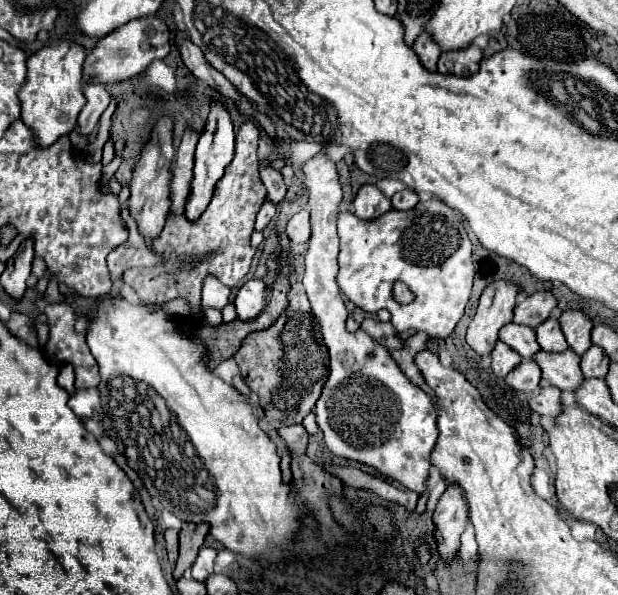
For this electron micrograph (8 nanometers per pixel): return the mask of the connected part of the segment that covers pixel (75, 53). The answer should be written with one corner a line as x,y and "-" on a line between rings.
60,37
54,43
36,51
28,59
26,85
22,87
22,93
18,93
18,97
22,101
22,121
32,129
38,145
52,145
58,137
68,135
76,127
76,119
78,119
80,131
84,135
90,135
94,127
98,125
100,115
108,107
110,93
106,91
106,85
100,85
94,81
88,81
88,85
82,85
84,59
86,59
86,49
72,37

